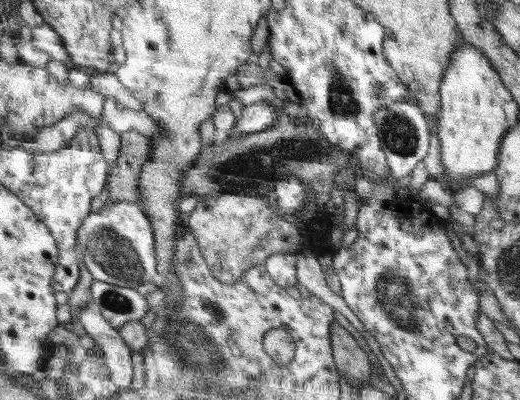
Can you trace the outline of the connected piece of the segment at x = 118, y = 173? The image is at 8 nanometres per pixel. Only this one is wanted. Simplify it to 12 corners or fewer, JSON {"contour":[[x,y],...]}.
{"contour":[[120,134],[108,202],[140,203],[138,173],[150,161],[150,138]]}

